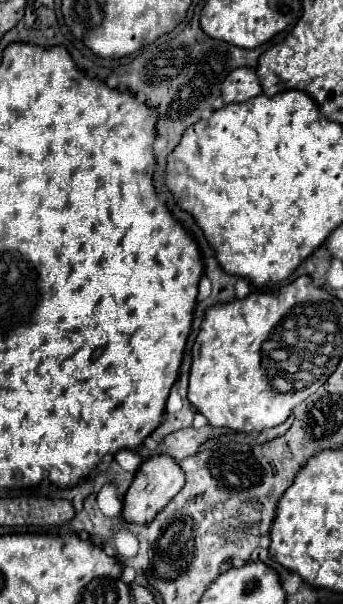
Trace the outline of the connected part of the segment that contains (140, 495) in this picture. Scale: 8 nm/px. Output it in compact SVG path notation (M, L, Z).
M157 454L157 456L147 458L139 466L139 472L135 474L133 484L131 484L131 488L125 494L121 516L127 522L139 522L139 524L151 522L155 518L155 514L183 488L183 484L185 484L185 474L181 472L181 466L179 466L179 462L173 456Z

